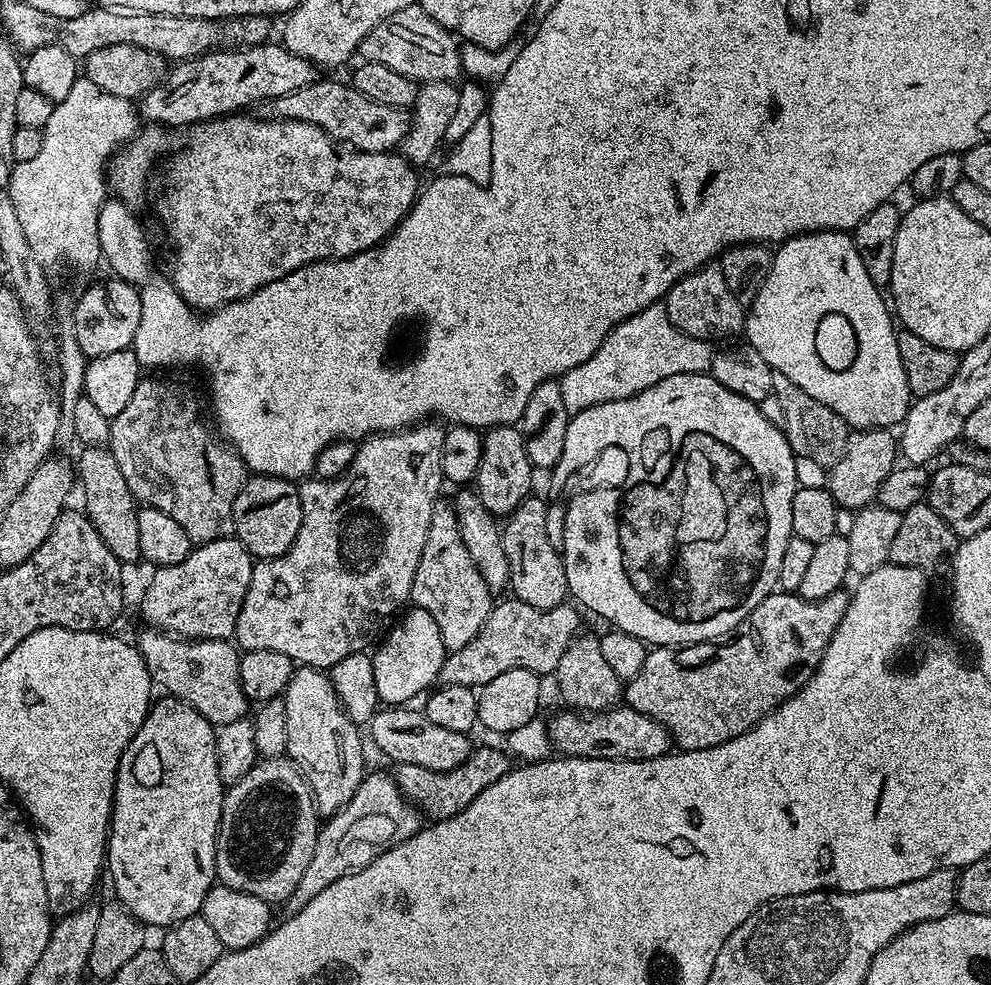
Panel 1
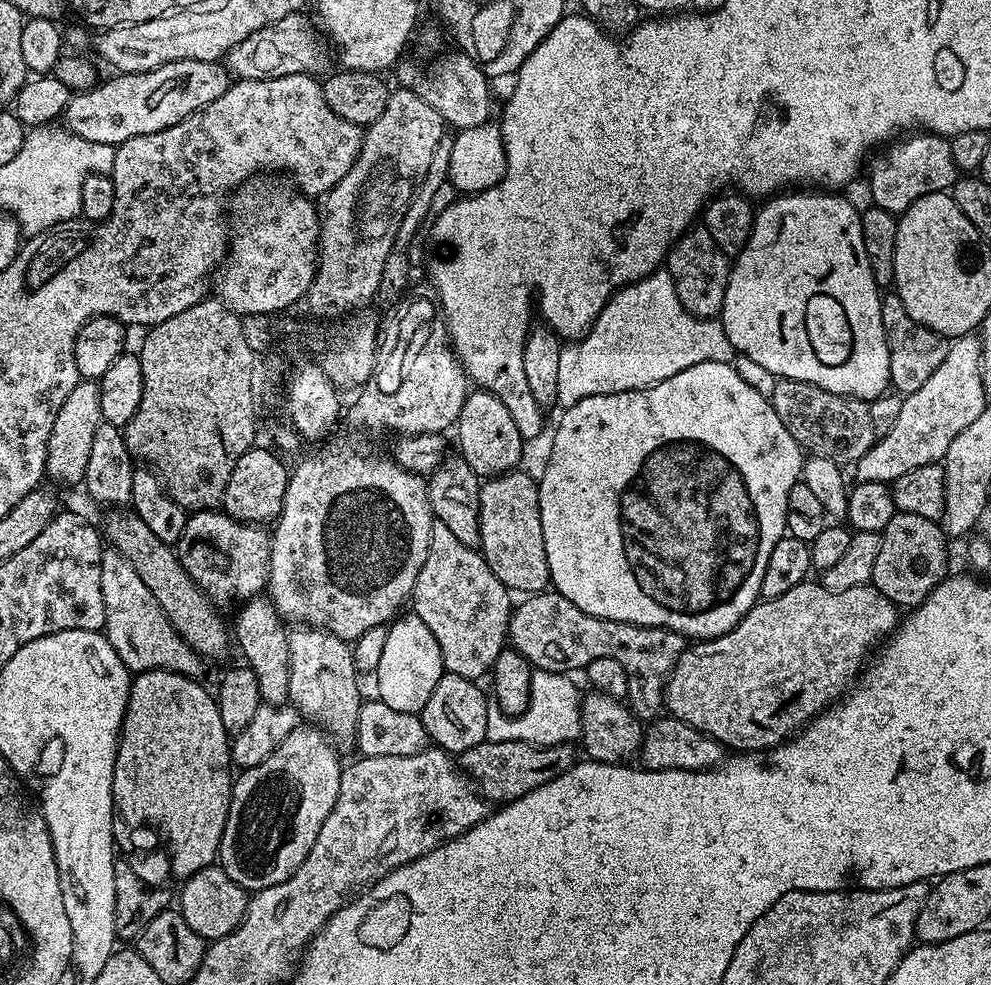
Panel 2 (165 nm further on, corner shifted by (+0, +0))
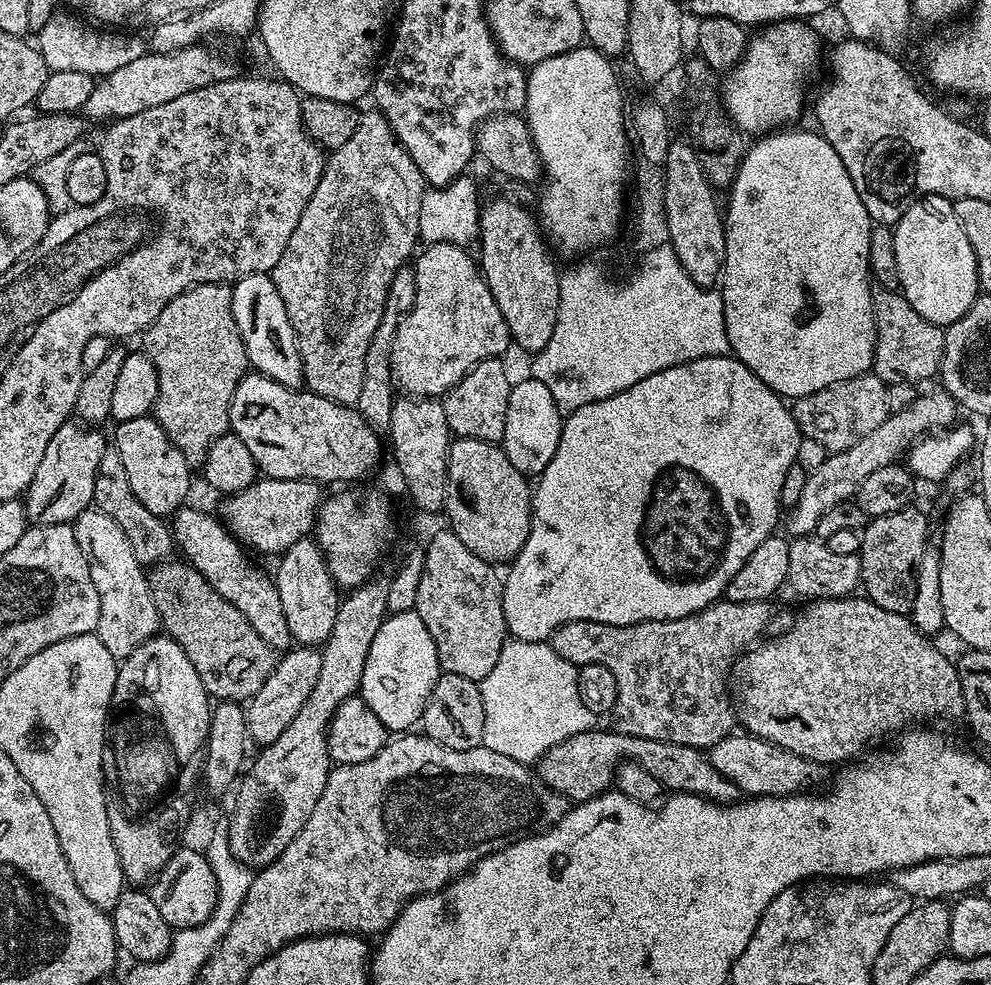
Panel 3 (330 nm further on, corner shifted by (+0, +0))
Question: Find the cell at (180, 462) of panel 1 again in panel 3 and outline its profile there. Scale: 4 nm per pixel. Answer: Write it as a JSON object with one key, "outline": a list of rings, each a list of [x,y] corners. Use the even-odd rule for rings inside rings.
{"outline":[[[198,284],[174,298],[142,333],[144,355],[154,362],[158,374],[158,398],[154,415],[170,442],[182,450],[190,466],[203,465],[212,443],[229,431],[228,407],[238,382],[249,371],[246,346],[238,334],[232,309],[232,290],[227,284]]]}

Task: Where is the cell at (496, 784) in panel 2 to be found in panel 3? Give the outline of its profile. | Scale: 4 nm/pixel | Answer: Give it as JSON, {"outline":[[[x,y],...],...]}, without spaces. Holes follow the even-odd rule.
{"outline":[[[589,730],[566,738],[558,746],[546,750],[546,754],[535,761],[537,778],[569,802],[589,800],[609,791],[614,784],[616,769],[625,761],[635,762],[645,768],[649,775],[672,794],[685,792],[704,800],[712,800],[715,804],[735,804],[741,799],[742,793],[736,784],[722,778],[722,774],[710,766],[707,755],[699,748],[623,736],[615,730],[596,731]]]}

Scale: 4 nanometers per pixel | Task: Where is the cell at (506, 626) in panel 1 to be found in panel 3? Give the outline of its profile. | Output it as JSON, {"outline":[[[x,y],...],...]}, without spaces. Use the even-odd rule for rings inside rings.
{"outline":[[[724,598],[686,618],[647,620],[628,624],[624,628],[602,622],[575,620],[562,625],[552,635],[550,643],[559,656],[566,658],[566,662],[577,666],[606,666],[606,670],[614,674],[614,682],[618,682],[620,695],[618,703],[611,711],[611,715],[616,716],[615,731],[623,736],[637,736],[707,750],[722,738],[733,735],[735,728],[732,727],[737,727],[738,716],[726,691],[726,685],[729,683],[732,667],[741,653],[765,635],[763,632],[768,624],[768,607],[762,600],[753,604],[735,604]]]}

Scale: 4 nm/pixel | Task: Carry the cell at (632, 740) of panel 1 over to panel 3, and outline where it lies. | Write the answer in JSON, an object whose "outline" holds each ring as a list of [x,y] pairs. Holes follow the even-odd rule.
{"outline":[[[733,734],[719,740],[706,752],[710,766],[730,782],[734,782],[741,793],[749,797],[795,796],[803,793],[807,784],[812,784],[822,772],[821,765],[814,764],[790,750],[780,748],[751,734]]]}

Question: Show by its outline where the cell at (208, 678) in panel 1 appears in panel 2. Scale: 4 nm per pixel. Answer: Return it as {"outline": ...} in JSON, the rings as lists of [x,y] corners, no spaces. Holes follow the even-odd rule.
{"outline":[[[111,546],[105,547],[102,554],[102,602],[106,606],[102,631],[129,673],[164,668],[193,678],[201,675],[199,672],[203,670],[205,661],[176,633],[154,594],[150,594],[146,582],[138,578],[132,563]]]}

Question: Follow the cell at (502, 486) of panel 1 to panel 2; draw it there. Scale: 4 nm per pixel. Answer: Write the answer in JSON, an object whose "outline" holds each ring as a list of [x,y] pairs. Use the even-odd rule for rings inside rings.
{"outline":[[[487,390],[469,391],[466,402],[460,411],[460,417],[456,419],[454,425],[454,433],[456,432],[456,440],[460,443],[458,455],[467,462],[470,470],[474,470],[476,475],[481,478],[491,478],[501,476],[503,472],[511,472],[517,467],[516,464],[524,456],[524,447],[526,441],[521,436],[518,426],[514,422],[514,418],[510,414],[510,410],[506,410],[502,398],[498,398],[493,392]]]}

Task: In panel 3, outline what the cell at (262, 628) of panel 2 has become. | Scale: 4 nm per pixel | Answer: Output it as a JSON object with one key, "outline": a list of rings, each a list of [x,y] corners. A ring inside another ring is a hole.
{"outline":[[[191,506],[178,509],[170,518],[170,531],[175,547],[184,551],[183,559],[198,569],[210,582],[210,586],[214,586],[214,590],[218,590],[218,594],[222,594],[222,598],[230,602],[230,606],[242,610],[246,622],[250,622],[250,626],[258,630],[258,638],[262,638],[262,642],[266,642],[273,650],[291,649],[294,641],[290,626],[286,626],[286,614],[282,614],[282,598],[278,598],[273,577],[248,564],[240,541],[213,513],[212,516]]]}

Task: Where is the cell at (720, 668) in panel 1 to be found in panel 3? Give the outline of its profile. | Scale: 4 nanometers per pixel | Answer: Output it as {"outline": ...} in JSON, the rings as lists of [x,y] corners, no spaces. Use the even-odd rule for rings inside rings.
{"outline":[[[860,594],[839,596],[836,600],[813,600],[805,603],[805,605],[805,608],[797,614],[796,621],[785,630],[784,636],[776,636],[773,640],[765,639],[755,646],[749,647],[732,667],[730,696],[734,701],[734,708],[738,713],[738,720],[742,728],[744,724],[743,731],[745,733],[756,736],[759,740],[777,744],[780,748],[790,750],[794,754],[806,758],[811,763],[821,766],[827,766],[827,764],[840,766],[845,762],[855,761],[861,755],[859,752],[867,744],[874,743],[879,736],[884,736],[887,732],[897,731],[896,733],[899,733],[917,722],[936,720],[939,716],[945,716],[948,720],[954,719],[955,716],[958,716],[958,718],[964,716],[962,682],[955,663],[951,659],[948,661],[932,645],[933,641],[912,625],[911,619],[905,613],[882,610],[882,606],[878,606],[872,600]]]}

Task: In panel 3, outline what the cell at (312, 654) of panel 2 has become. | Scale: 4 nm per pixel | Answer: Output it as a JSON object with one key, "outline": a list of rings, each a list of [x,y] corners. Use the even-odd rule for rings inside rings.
{"outline":[[[312,538],[299,540],[279,560],[280,565],[274,571],[274,583],[278,598],[282,598],[282,614],[286,614],[286,626],[290,626],[293,641],[300,646],[323,645],[334,630],[334,618],[338,618],[342,596],[328,573],[320,545]]]}

